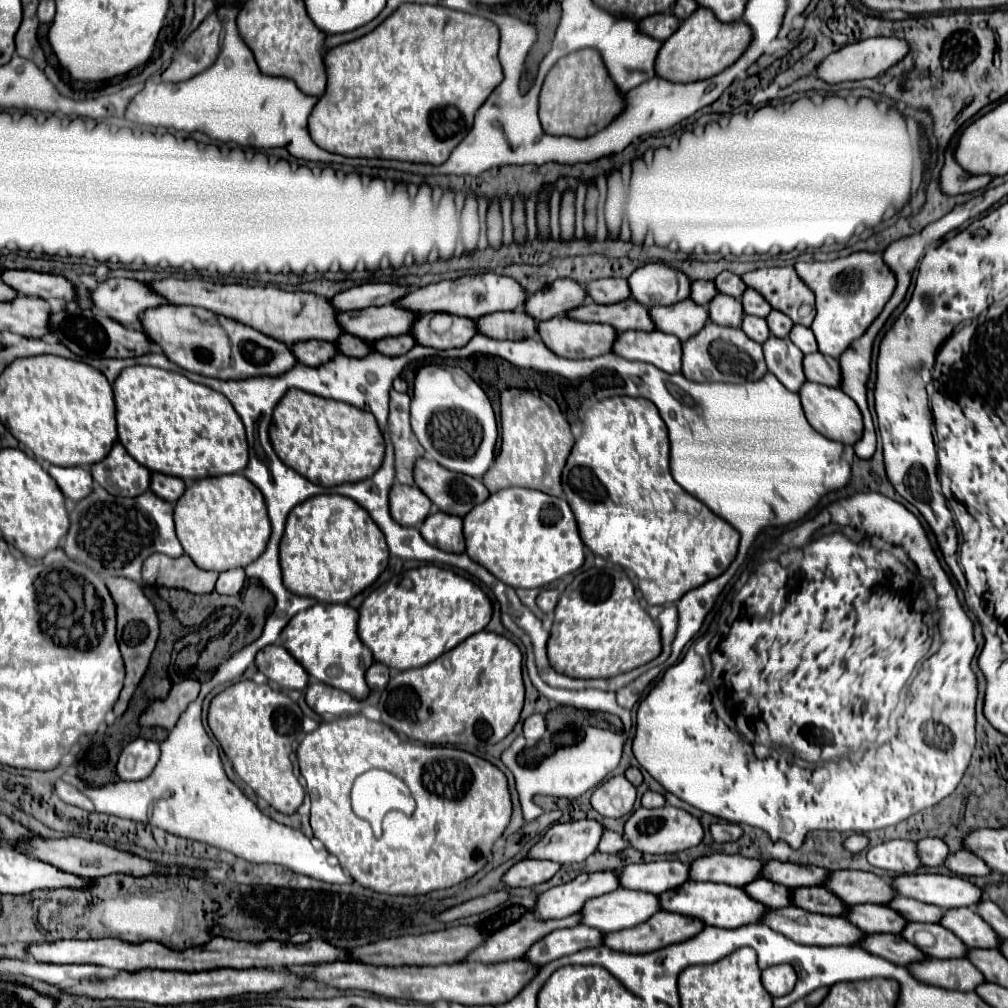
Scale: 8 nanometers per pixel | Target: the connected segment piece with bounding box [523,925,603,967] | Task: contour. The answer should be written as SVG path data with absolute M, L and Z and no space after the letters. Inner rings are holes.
M577 925L571 929L557 929L545 935L543 939L535 941L531 949L523 955L523 959L535 967L543 967L549 961L555 961L563 955L571 955L585 947L601 945L601 937L603 935L597 929L589 929L585 925Z

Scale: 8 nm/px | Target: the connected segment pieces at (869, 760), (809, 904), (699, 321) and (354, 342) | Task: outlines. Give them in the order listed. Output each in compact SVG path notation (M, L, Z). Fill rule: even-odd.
M877 491L855 493L851 497L837 499L837 501L829 503L827 507L823 507L811 519L813 531L819 529L823 523L829 523L829 521L837 521L839 525L857 527L857 529L861 529L865 533L865 537L867 535L877 535L877 537L881 537L885 541L893 541L893 543L897 543L901 547L907 547L907 553L915 561L915 565L919 567L921 575L925 575L931 581L935 581L935 591L937 591L937 597L939 597L937 599L937 605L939 605L939 609L943 609L943 617L939 617L939 631L941 631L943 641L941 641L939 651L935 655L931 655L923 663L921 673L911 683L911 689L909 689L909 705L907 705L907 713L905 713L905 721L907 721L905 723L905 729L901 729L899 735L895 739L891 739L889 745L879 747L879 749L871 749L861 761L849 761L849 763L843 763L843 767L837 767L837 761L835 759L839 759L839 761L843 761L843 757L855 759L865 749L865 741L875 741L877 731L889 727L889 717L891 717L891 711L899 703L901 691L905 689L907 681L911 679L915 667L927 657L927 653L931 649L933 635L935 635L935 625L937 623L931 619L931 615L929 615L929 603L925 599L925 593L915 587L915 573L907 565L903 565L901 561L897 561L895 555L883 551L883 549L877 549L877 547L873 547L867 541L859 541L857 543L857 541L851 541L841 531L833 531L833 533L815 533L811 537L809 545L803 547L803 551L797 549L797 547L791 547L789 551L779 553L779 559L777 561L771 559L771 561L763 561L763 563L757 565L757 569L749 575L747 583L737 593L737 597L733 601L733 611L729 615L727 623L719 625L719 631L721 631L723 639L721 639L715 655L709 657L711 663L713 663L713 669L711 669L711 675L709 675L711 681L713 681L713 686L707 683L707 679L705 679L705 669L703 669L701 657L695 651L687 651L685 657L677 665L669 667L663 673L663 677L659 679L659 683L641 701L641 705L637 709L637 731L635 731L635 739L633 739L633 755L635 755L635 759L639 761L639 765L643 769L647 769L647 773L657 783L663 785L665 791L669 791L675 797L679 797L681 801L685 801L685 803L689 803L689 805L693 805L693 807L697 807L697 809L701 809L701 811L705 811L709 815L721 817L721 819L725 819L729 823L745 823L745 825L763 829L763 831L769 833L771 841L785 841L793 849L799 849L799 845L803 843L803 837L807 835L807 831L825 829L825 831L841 831L841 833L843 831L849 831L849 833L867 833L867 831L873 831L873 829L885 829L889 825L897 825L899 821L905 821L911 815L915 815L915 813L919 813L919 811L923 811L927 807L937 805L941 799L945 799L947 795L951 795L955 791L955 787L959 785L959 781L961 781L961 777L963 777L963 773L965 773L965 769L967 769L967 765L971 761L971 753L975 749L975 703L977 703L979 691L977 691L977 675L971 669L971 659L973 659L973 655L977 651L977 641L975 641L975 633L973 633L973 621L963 611L963 607L961 607L961 603L957 599L955 587L953 587L949 575L945 573L945 569L941 567L941 563L939 563L939 559L937 559L937 555L935 555L927 535L925 535L923 525L919 523L919 519L907 507L903 507L901 503L897 503L897 501L893 501L887 495L877 493ZM713 687L715 687L717 697L721 701L725 701L725 705L729 707L729 711L733 711L733 713L737 711L735 713L735 723L737 723L737 729L741 735L731 733L731 729L721 719L717 719L712 705ZM751 743L763 743L767 749L771 749L767 759L763 759L763 761L755 759L755 753L753 753L753 745Z
M797 887L791 889L791 901L795 907L801 907L809 913L821 915L843 915L845 905L825 887Z
M691 299L679 301L669 307L651 307L649 309L655 329L663 333L671 333L681 341L699 333L699 329L707 323L707 309L695 305Z
M341 335L337 341L335 341L335 347L337 347L337 353L341 355L347 355L347 357L365 357L367 353L371 353L371 345L365 343L365 351L363 351L363 341L351 337L351 335Z

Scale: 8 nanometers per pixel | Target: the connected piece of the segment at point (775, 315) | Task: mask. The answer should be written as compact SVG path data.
M771 311L767 315L767 325L771 329L771 335L775 335L775 337L787 337L791 327L793 327L793 321L787 315L783 315L781 311Z

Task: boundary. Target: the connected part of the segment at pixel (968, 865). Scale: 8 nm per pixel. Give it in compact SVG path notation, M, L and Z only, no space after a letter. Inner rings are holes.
M965 851L949 853L947 859L943 861L943 865L949 871L953 871L955 875L961 875L961 877L987 875L987 873L991 873L991 871L987 871L987 865L983 865L983 861L979 861L973 853L965 853Z

